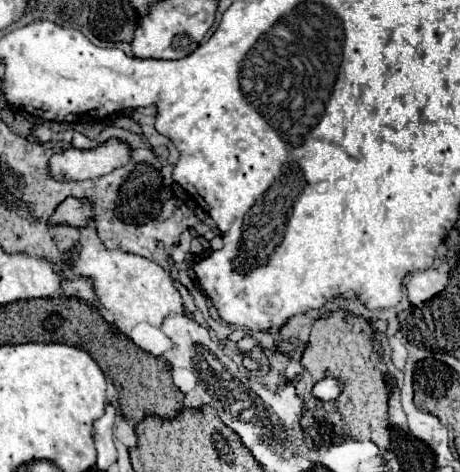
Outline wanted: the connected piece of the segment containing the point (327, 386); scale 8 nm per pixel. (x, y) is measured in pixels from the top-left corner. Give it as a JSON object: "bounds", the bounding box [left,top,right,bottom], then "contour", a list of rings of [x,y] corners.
{"bounds":[313,379,341,401],"contour":[[[323,379],[313,387],[313,395],[317,395],[321,401],[333,401],[341,393],[341,387],[333,379]]]}

